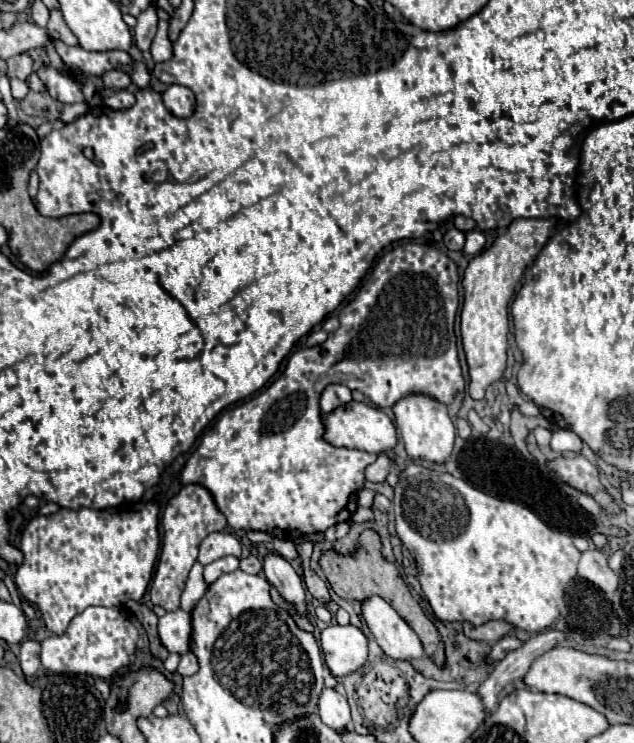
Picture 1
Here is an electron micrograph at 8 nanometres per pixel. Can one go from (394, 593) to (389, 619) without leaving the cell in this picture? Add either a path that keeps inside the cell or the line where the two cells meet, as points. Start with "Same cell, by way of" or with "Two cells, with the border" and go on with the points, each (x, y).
Two cells, with the border (361, 603), (371, 596), (380, 596), (383, 600), (386, 600), (395, 609), (395, 612), (415, 630), (423, 643), (423, 648), (426, 652), (425, 658)

